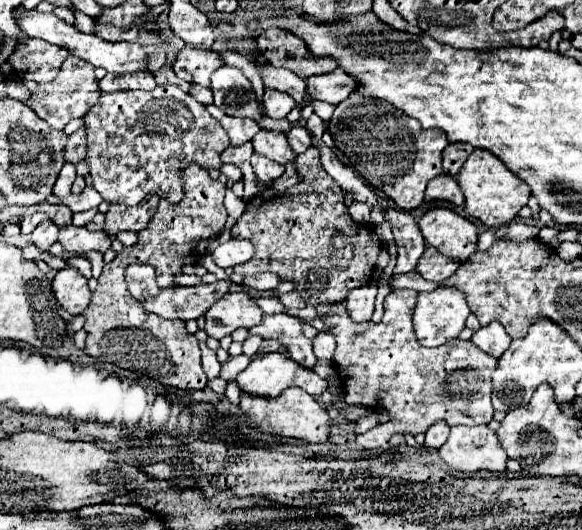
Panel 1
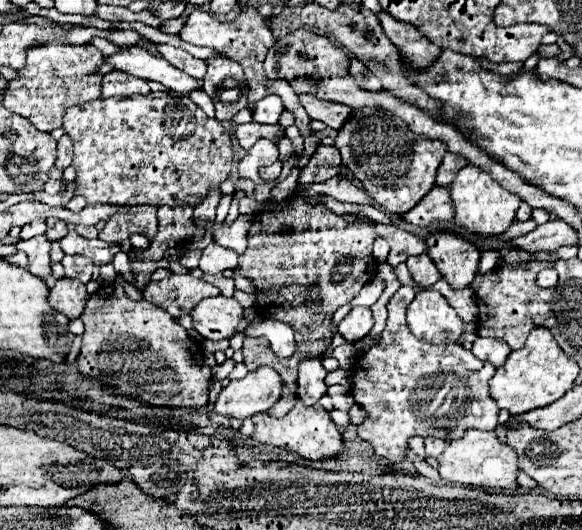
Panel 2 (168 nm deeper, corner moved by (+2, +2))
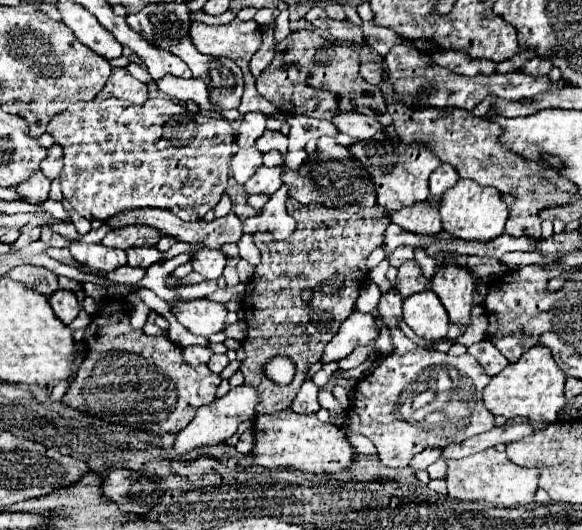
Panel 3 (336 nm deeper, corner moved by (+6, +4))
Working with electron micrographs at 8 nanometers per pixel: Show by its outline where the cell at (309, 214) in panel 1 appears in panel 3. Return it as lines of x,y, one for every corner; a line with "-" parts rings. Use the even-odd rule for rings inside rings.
290,198
290,214
298,224
290,240
276,242
268,232
252,236
260,248
262,260
252,280
246,284
246,296
242,300
248,336
244,340
246,358
240,370
246,384
260,392
258,414
286,410
292,404
310,364
322,358
338,326
354,312
354,302
368,278
366,258
374,248
382,246
384,228
388,224
386,216
372,212
374,210
360,208
360,212
352,214
344,208
326,208
322,204
304,206
-
306,288
312,290
310,302
302,300
-
276,354
284,354
296,364
294,380
288,386
280,386
266,376
264,366

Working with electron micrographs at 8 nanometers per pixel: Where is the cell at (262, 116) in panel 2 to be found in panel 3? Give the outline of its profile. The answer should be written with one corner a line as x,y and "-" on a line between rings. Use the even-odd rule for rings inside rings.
262,112
244,114
238,124
238,144
244,148
254,146
256,138
262,136
262,132
266,130
266,120
268,120
268,116

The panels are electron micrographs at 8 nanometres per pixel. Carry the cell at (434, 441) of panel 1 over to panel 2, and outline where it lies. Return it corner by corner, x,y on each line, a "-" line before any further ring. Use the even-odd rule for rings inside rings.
426,438
424,444
426,444
426,456
434,456
434,458
438,458
446,448
446,442
438,438

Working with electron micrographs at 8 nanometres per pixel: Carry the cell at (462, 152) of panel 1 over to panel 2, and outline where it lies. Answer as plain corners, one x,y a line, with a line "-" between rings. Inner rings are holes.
446,154
444,156
444,160
442,160
442,164
440,164
440,168
438,168
438,176
436,176
436,184
438,186
450,186
452,184
452,180
456,178
456,172
458,170
462,170
464,166
466,166
468,162
466,160
462,160
462,156
454,156
454,154

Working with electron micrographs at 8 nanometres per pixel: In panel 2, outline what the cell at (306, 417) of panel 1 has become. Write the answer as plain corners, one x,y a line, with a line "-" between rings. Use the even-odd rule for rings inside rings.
296,400
296,406
284,418
272,418
268,414
258,414
258,416
252,416
252,422
256,426
256,432
252,438
256,438
260,444
284,448
288,452
298,454
300,458
306,458
306,460
336,458
344,448
338,426
332,422
330,414
318,404
312,408
306,408
300,400

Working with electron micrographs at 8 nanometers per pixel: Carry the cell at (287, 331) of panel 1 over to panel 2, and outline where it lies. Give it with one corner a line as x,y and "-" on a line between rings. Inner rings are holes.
308,358
300,362
300,376
298,376
298,398
304,406
314,406
326,394
326,370
320,358

